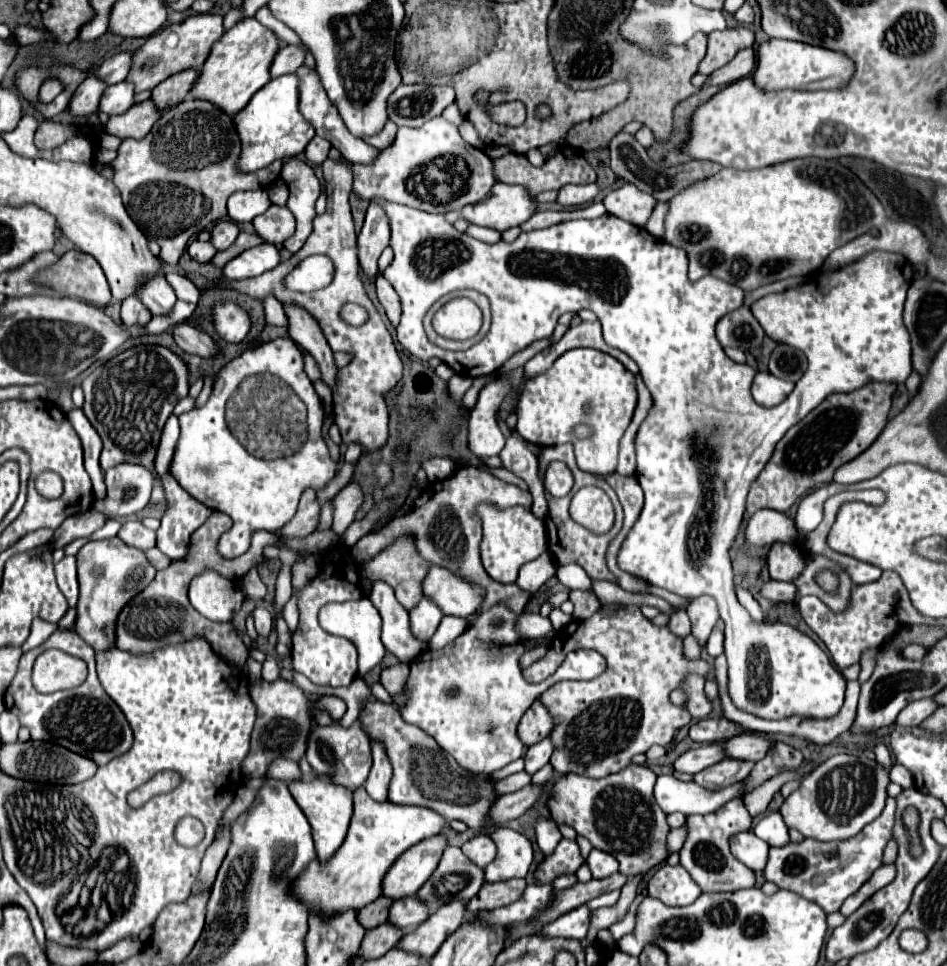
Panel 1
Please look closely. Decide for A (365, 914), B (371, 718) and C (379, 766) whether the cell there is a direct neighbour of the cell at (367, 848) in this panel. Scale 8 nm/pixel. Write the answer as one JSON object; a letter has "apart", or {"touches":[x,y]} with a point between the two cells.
{"A":{"touches":[369,902]},"B":{"touches":[422,806]},"C":{"touches":[373,799]}}

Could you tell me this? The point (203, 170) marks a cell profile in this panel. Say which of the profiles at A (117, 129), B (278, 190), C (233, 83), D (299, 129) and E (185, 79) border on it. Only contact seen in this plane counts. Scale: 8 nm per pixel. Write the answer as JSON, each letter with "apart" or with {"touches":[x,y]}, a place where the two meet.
{"A":{"touches":[147,132]},"B":{"touches":[273,182]},"C":{"touches":[212,104]},"D":{"touches":[239,153]},"E":{"touches":[176,105]}}

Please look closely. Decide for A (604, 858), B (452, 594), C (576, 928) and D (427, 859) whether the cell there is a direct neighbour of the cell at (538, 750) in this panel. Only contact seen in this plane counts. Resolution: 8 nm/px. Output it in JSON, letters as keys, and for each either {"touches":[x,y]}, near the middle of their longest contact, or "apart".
{"A":"apart","B":"apart","C":"apart","D":"apart"}

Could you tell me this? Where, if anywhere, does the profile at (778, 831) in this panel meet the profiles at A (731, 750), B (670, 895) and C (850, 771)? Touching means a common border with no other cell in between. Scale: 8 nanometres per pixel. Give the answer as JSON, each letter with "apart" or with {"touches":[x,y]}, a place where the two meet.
{"A":"apart","B":"apart","C":{"touches":[783,820]}}

